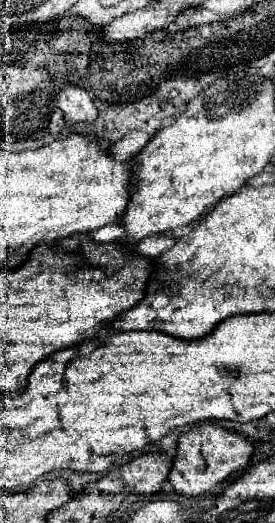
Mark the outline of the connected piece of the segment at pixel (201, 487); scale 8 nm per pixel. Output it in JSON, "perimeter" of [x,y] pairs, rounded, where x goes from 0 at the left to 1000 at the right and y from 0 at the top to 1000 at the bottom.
{"perimeter":[[[727,807],[647,837],[647,868],[618,899],[618,925],[633,941],[669,948],[749,945],[822,918],[844,902],[887,899],[924,868],[924,853],[851,822],[822,822],[771,807]]]}

